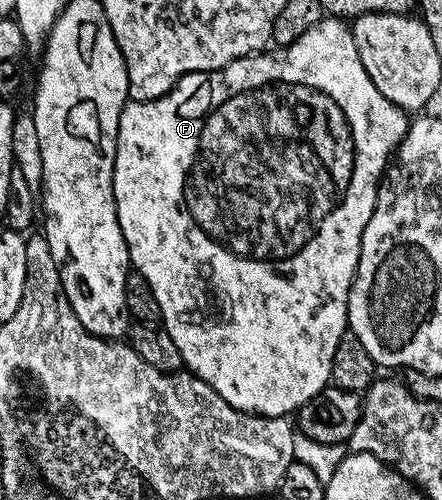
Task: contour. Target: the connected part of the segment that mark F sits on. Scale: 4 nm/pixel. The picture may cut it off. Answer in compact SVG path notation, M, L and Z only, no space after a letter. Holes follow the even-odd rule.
M335 16L323 17L320 22L314 24L312 28L304 32L302 36L294 40L293 43L290 43L289 46L272 48L255 56L239 58L230 64L226 64L220 70L213 70L211 72L199 70L193 74L187 74L178 79L176 85L168 93L149 102L133 102L131 100L125 102L124 111L120 113L120 127L118 128L118 140L116 141L114 200L116 201L116 206L128 206L128 210L124 210L124 223L120 227L122 228L122 236L128 245L128 261L131 269L140 273L150 286L150 291L153 292L158 302L158 307L161 309L160 322L162 323L162 330L169 334L170 340L174 342L175 347L180 351L183 365L191 373L195 374L197 378L201 378L206 384L210 384L210 388L214 388L214 392L218 392L222 396L222 400L227 402L235 400L239 403L238 409L244 414L258 414L261 418L282 418L295 415L300 407L306 405L310 399L318 397L329 385L335 352L338 351L339 342L345 338L346 331L348 330L348 297L350 296L352 282L356 278L356 269L358 268L360 249L362 248L362 232L366 232L366 224L370 224L370 218L374 212L376 188L380 185L380 179L384 171L388 169L390 159L395 155L396 147L403 142L408 134L409 125L409 115L397 108L390 100L386 100L386 96L382 96L382 92L378 92L378 88L374 88L374 80L370 80L366 68L362 68L362 60L358 56L358 48L356 47L356 41L352 35L349 23ZM182 204L185 205L187 211L184 212L184 218L178 218L176 212ZM152 208L166 208L170 212L166 216L154 216L152 215ZM259 334L260 370L252 363L252 338L258 337ZM259 390L260 402L244 402L247 398L254 397Z

